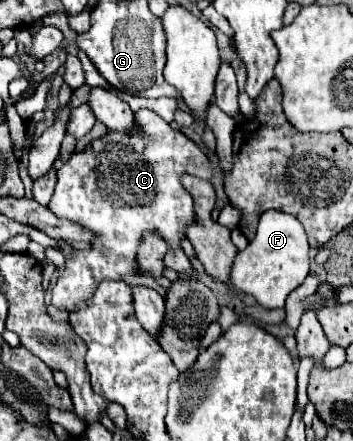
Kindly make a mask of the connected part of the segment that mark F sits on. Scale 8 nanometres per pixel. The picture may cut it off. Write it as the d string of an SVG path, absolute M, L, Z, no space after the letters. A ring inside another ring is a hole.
M265 211L257 225L255 239L237 253L231 271L231 291L243 291L257 299L265 309L285 307L287 295L297 289L309 275L309 243L303 225L281 211Z

